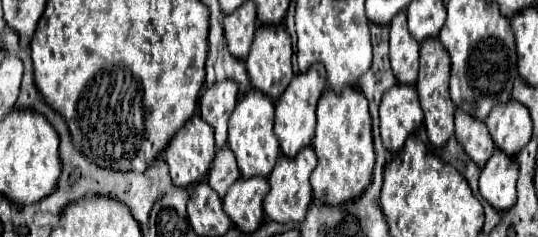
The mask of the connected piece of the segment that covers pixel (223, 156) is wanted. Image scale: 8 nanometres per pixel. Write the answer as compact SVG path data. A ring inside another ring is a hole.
M222 147L218 149L216 157L214 157L214 163L210 167L210 179L208 179L208 185L220 195L224 197L224 193L228 191L228 187L240 177L240 171L238 171L238 165L236 165L236 159L234 159L234 153L230 151L230 147Z

